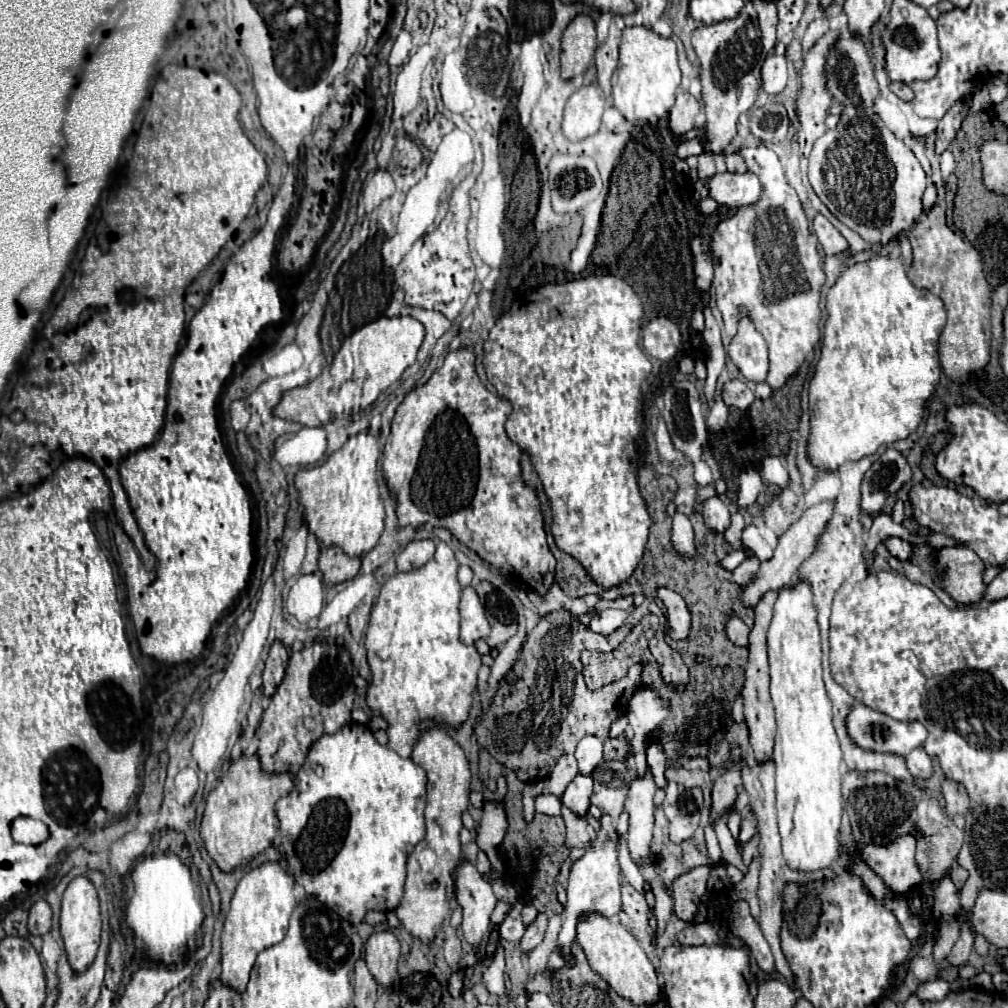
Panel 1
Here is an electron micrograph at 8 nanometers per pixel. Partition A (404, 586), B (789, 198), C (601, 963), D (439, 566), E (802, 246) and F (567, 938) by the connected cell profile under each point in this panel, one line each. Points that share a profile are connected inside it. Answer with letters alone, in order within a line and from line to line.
A D
B E
C
F

